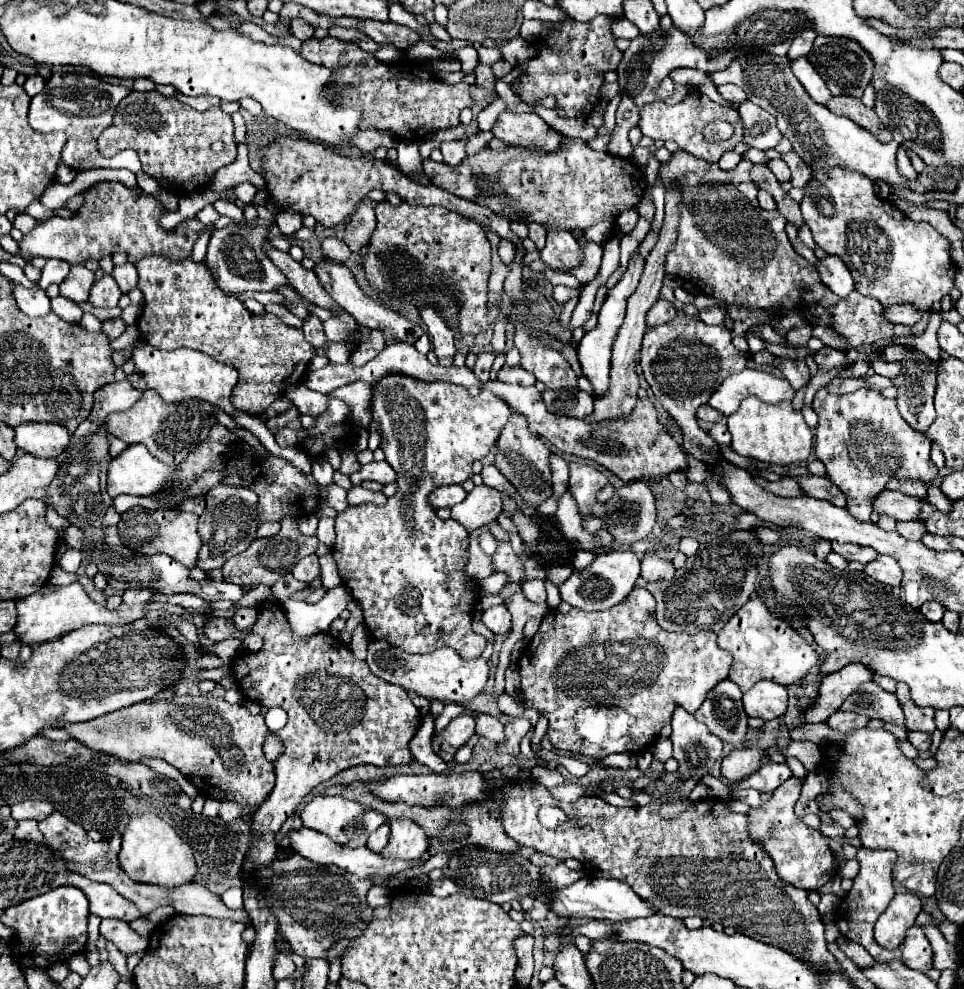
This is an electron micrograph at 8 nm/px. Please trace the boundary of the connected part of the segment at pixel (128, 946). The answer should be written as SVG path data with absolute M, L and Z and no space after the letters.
M103 920L99 934L105 940L111 940L125 956L135 954L135 952L145 952L147 944L149 944L147 936L139 936L123 920Z

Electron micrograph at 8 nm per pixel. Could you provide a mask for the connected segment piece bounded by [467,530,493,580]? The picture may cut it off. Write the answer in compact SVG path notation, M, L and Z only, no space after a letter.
M481 530L471 532L471 546L469 546L471 558L467 562L467 576L475 578L475 580L483 580L493 574L491 558L479 548L479 534L481 534Z

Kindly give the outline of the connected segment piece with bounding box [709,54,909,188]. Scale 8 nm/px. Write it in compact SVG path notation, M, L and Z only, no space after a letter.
M773 54L737 58L733 64L729 64L725 72L709 74L709 80L715 86L729 84L729 82L741 86L753 104L773 114L777 120L777 128L793 144L793 150L801 156L801 160L813 168L813 172L839 166L845 170L857 170L873 182L883 180L889 186L909 188L909 182L899 174L897 162L895 162L895 152L899 144L879 142L865 128L857 126L849 118L833 114L831 110L827 110L825 106L809 98L801 82L797 82L795 74L789 70L789 58L779 58Z

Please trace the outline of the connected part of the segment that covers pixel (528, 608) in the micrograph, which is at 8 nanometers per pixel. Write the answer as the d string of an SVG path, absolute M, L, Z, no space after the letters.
M522 591L515 592L509 600L505 600L505 606L511 610L511 616L513 616L513 630L511 634L507 636L507 640L503 642L501 646L501 654L499 654L499 666L497 666L497 680L495 680L495 692L493 696L497 696L499 692L503 692L505 688L505 670L509 666L509 656L511 656L511 650L515 646L517 640L523 638L523 624L531 618L531 616L545 616L549 612L549 606L543 602L543 604L533 604L529 602Z

